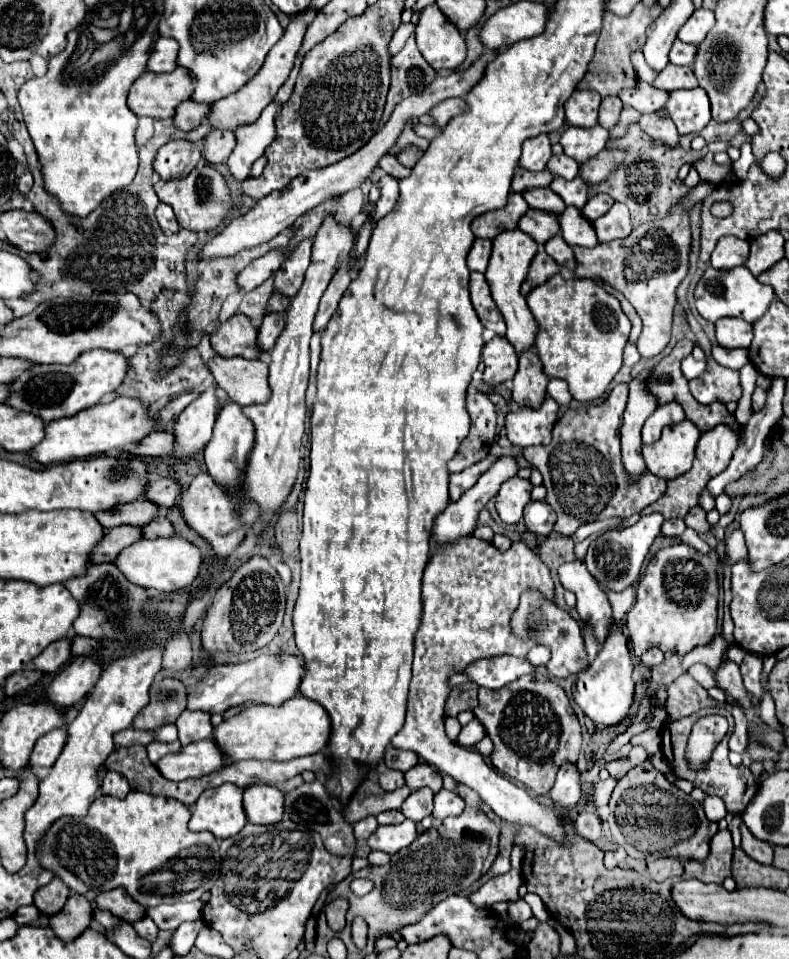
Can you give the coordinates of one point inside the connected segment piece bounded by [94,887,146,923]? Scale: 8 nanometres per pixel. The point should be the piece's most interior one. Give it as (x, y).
(118, 902)

